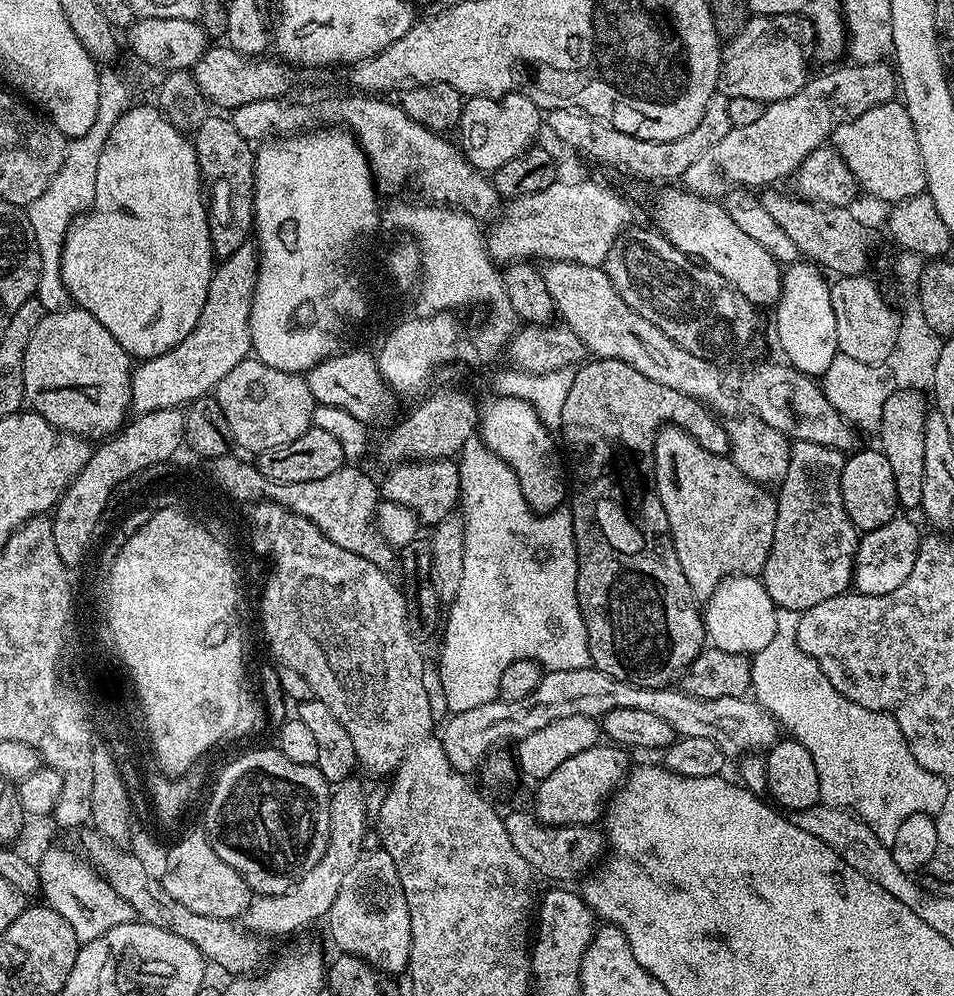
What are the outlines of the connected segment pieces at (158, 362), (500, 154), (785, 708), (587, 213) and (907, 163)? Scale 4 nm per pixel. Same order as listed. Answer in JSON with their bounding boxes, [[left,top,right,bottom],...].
[[132,242,260,413],[458,92,542,174],[751,608,844,740],[486,180,633,268],[830,99,927,206]]

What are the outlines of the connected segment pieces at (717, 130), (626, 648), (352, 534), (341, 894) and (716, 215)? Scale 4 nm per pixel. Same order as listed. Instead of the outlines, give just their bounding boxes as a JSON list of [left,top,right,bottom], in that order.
[[546,90,733,182],[558,359,730,688],[215,454,394,570],[326,850,410,973],[656,186,782,305]]

